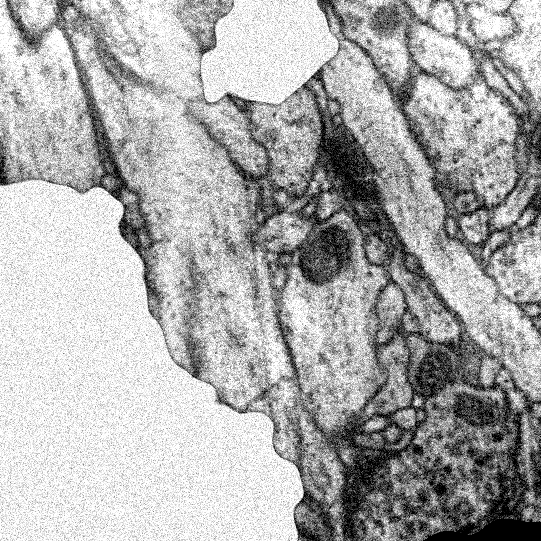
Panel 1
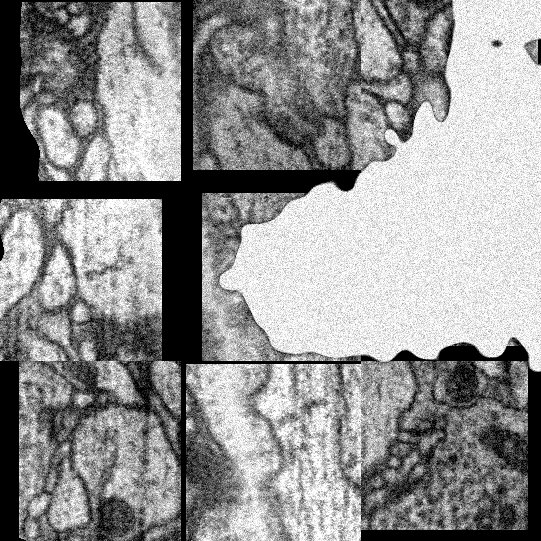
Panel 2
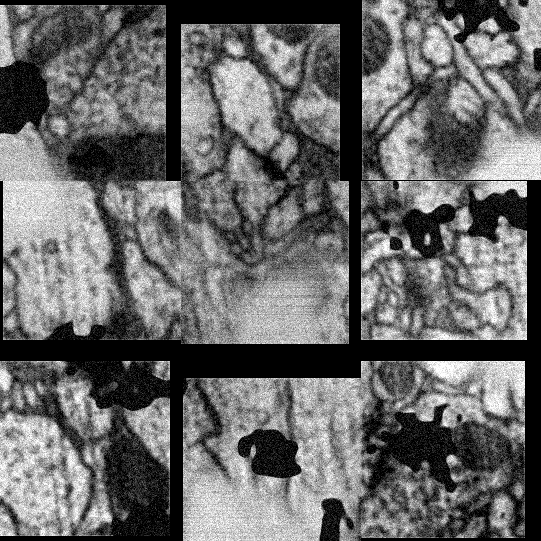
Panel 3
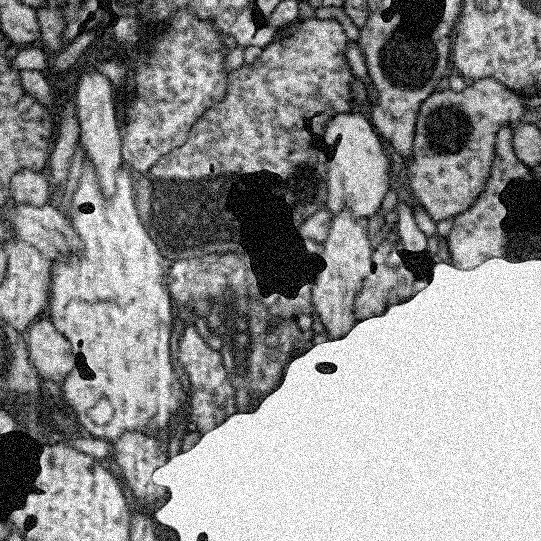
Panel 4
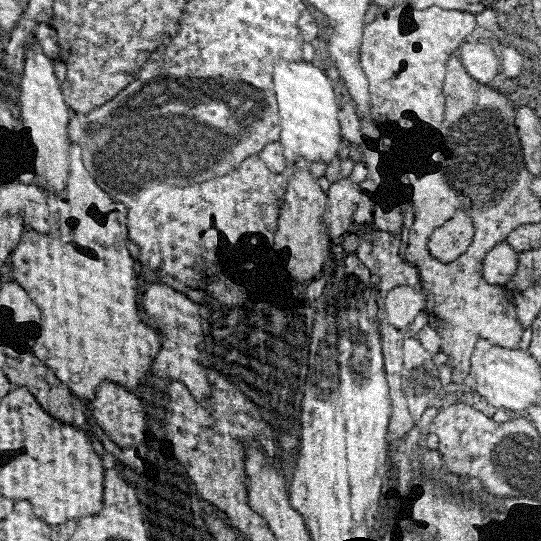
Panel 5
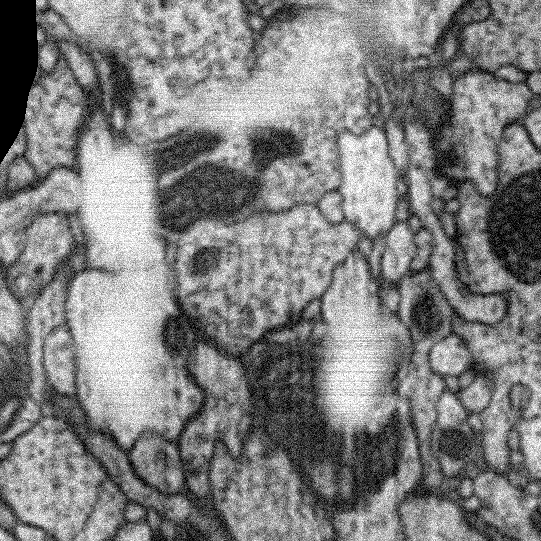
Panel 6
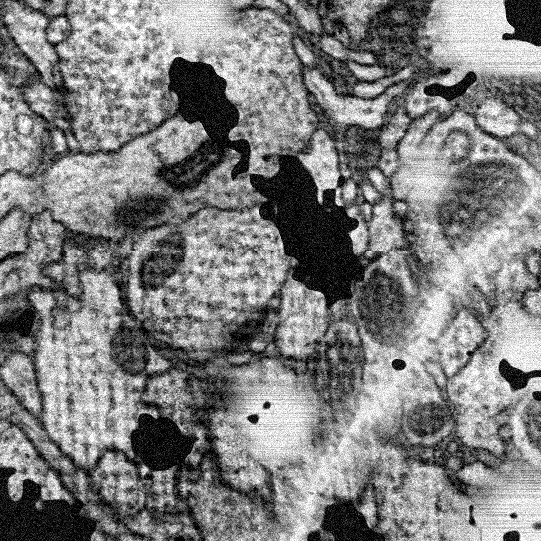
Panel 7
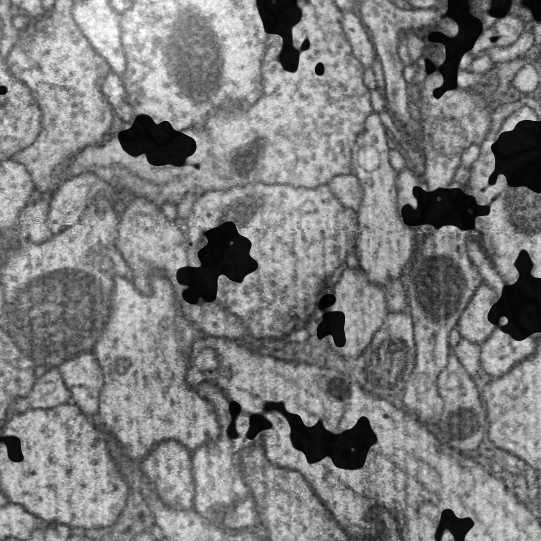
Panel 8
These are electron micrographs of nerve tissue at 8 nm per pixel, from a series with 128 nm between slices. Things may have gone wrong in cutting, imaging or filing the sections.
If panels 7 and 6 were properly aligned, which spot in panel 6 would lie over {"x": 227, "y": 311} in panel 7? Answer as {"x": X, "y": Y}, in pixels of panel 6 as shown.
{"x": 274, "y": 309}

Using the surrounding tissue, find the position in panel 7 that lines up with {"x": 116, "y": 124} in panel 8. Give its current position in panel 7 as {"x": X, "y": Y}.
{"x": 58, "y": 149}

